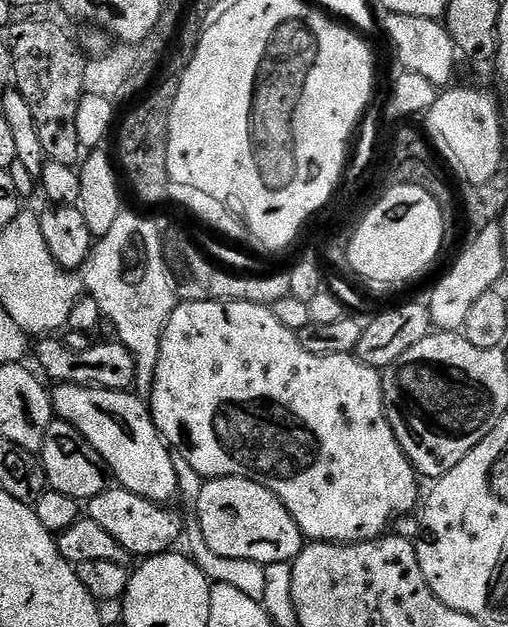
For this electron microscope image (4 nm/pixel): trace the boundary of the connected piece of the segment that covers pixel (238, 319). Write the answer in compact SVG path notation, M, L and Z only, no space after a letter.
M183 301L176 306L169 321L166 323L166 329L162 331L161 346L159 347L158 366L154 371L153 389L147 396L147 404L149 406L150 415L153 417L154 425L161 433L161 437L165 440L169 448L175 451L176 456L187 459L187 463L191 463L191 467L195 467L195 471L199 471L202 479L212 479L215 477L246 477L255 483L259 483L263 487L267 487L281 502L287 507L287 511L295 519L295 523L301 528L302 538L308 539L313 543L336 543L338 545L353 545L357 541L373 541L376 537L382 536L386 532L385 529L389 525L389 520L393 517L393 512L409 513L413 508L418 508L419 497L417 501L417 481L419 475L413 470L412 463L407 459L405 452L399 447L399 443L395 439L395 431L389 422L389 416L385 413L385 396L383 395L383 387L381 386L381 373L372 369L371 366L364 365L356 355L311 355L311 351L303 348L303 343L299 343L296 332L287 327L283 327L283 323L279 323L279 319L275 319L272 308L267 305L259 305L256 301Z

